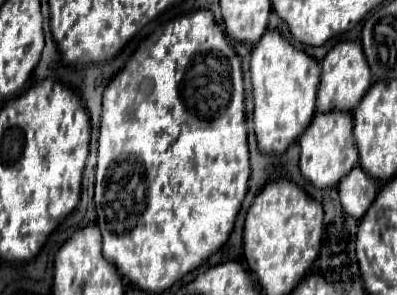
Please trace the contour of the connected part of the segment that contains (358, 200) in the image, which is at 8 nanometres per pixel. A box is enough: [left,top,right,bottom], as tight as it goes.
[337,165,377,221]

